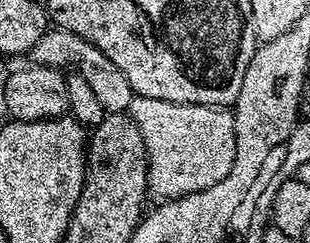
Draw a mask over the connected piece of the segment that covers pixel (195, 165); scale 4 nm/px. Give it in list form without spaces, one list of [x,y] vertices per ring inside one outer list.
[[[132,95],[129,115],[137,122],[147,151],[147,186],[163,200],[217,186],[235,161],[235,118],[226,107],[161,102]]]

